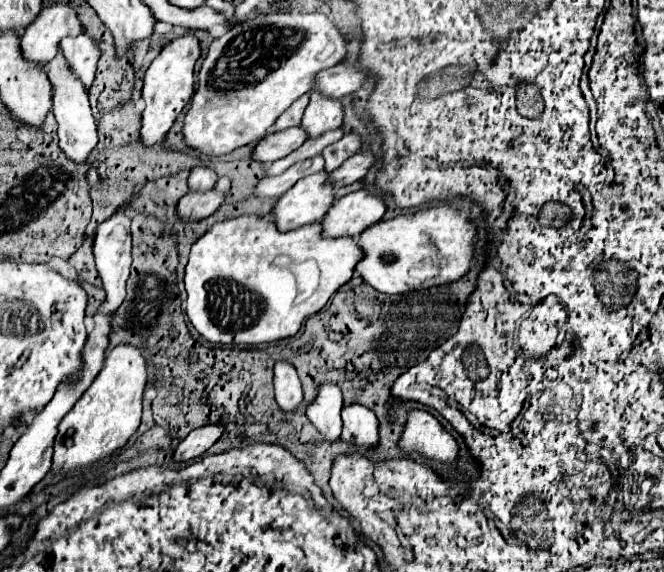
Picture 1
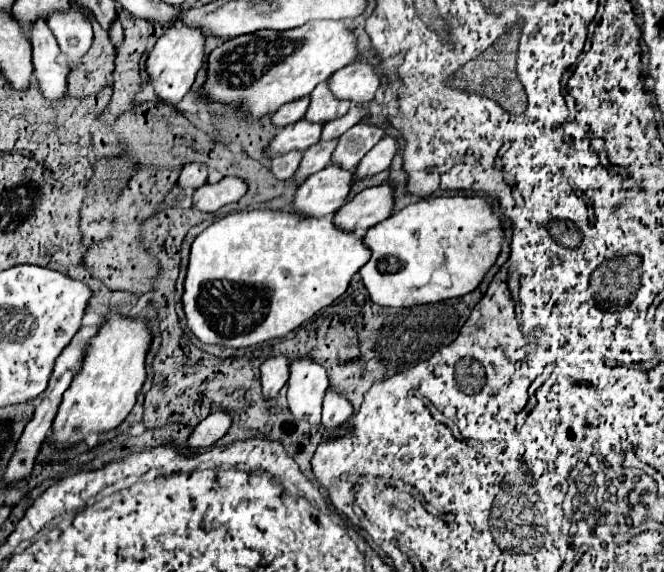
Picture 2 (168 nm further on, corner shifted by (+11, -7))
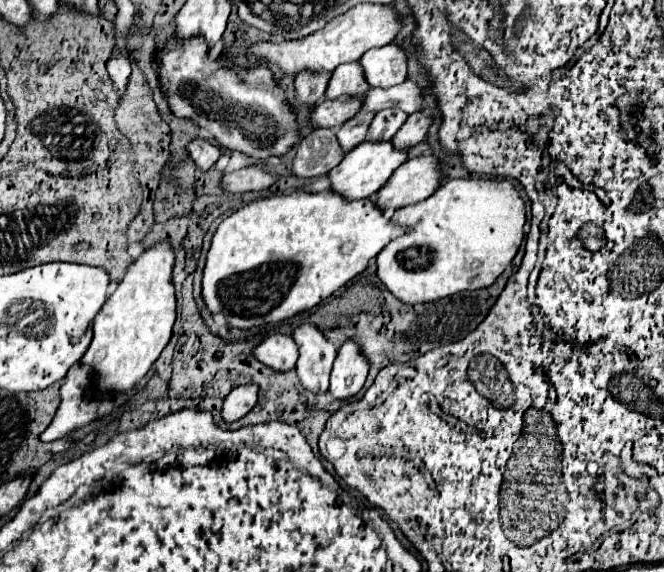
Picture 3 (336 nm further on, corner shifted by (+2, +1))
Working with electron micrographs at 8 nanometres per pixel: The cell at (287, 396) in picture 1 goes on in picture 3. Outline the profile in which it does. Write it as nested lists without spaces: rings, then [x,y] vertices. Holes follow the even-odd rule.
[[[272,334],[254,350],[254,356],[276,372],[290,372],[298,360],[298,346],[290,336]]]

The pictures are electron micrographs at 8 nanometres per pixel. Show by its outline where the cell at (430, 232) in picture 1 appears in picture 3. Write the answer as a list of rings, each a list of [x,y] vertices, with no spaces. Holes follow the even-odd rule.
[[[466,178],[466,180],[448,180],[442,184],[430,198],[396,210],[392,216],[392,224],[406,228],[408,232],[400,238],[394,238],[378,256],[378,278],[384,286],[404,304],[432,302],[444,296],[452,296],[464,290],[480,290],[494,284],[494,280],[504,272],[504,268],[516,256],[526,224],[524,200],[514,188],[512,180],[482,180],[482,178]]]

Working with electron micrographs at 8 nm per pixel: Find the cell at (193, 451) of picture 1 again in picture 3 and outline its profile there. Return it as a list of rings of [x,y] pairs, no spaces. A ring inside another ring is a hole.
[[[246,384],[246,386],[238,386],[234,388],[222,404],[222,420],[226,424],[240,420],[242,416],[246,416],[254,404],[258,400],[258,386],[256,384]]]

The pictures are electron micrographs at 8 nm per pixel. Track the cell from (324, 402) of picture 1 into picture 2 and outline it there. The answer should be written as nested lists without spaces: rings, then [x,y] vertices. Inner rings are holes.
[[[301,356],[291,362],[291,376],[287,380],[289,410],[295,418],[307,418],[311,424],[321,422],[323,394],[329,388],[327,372],[315,360]]]

